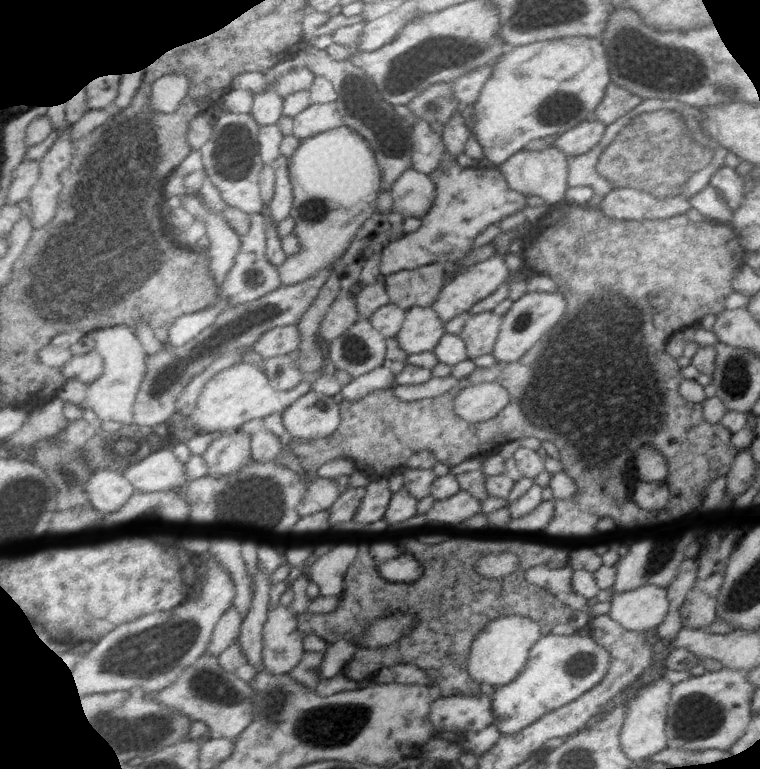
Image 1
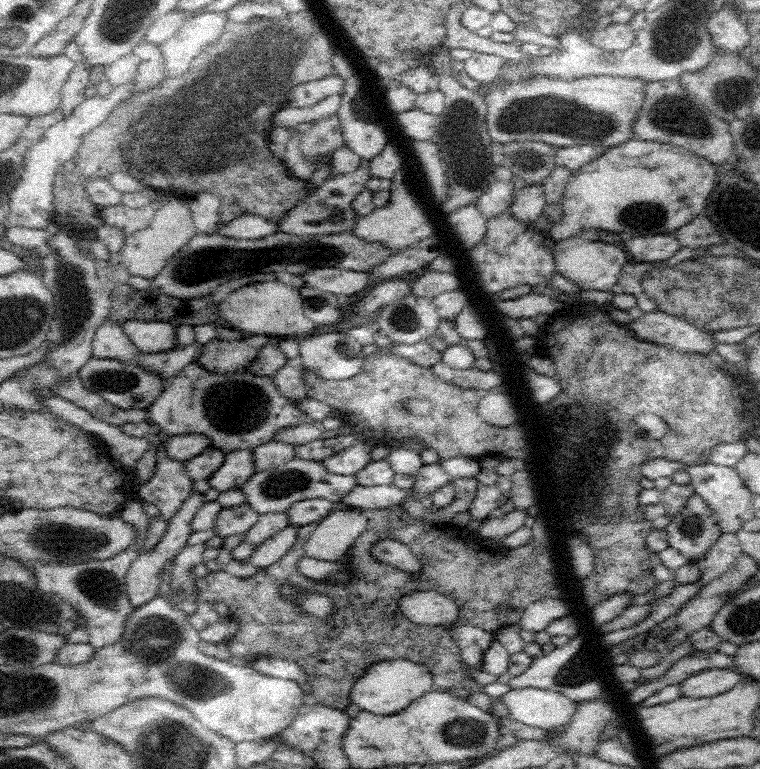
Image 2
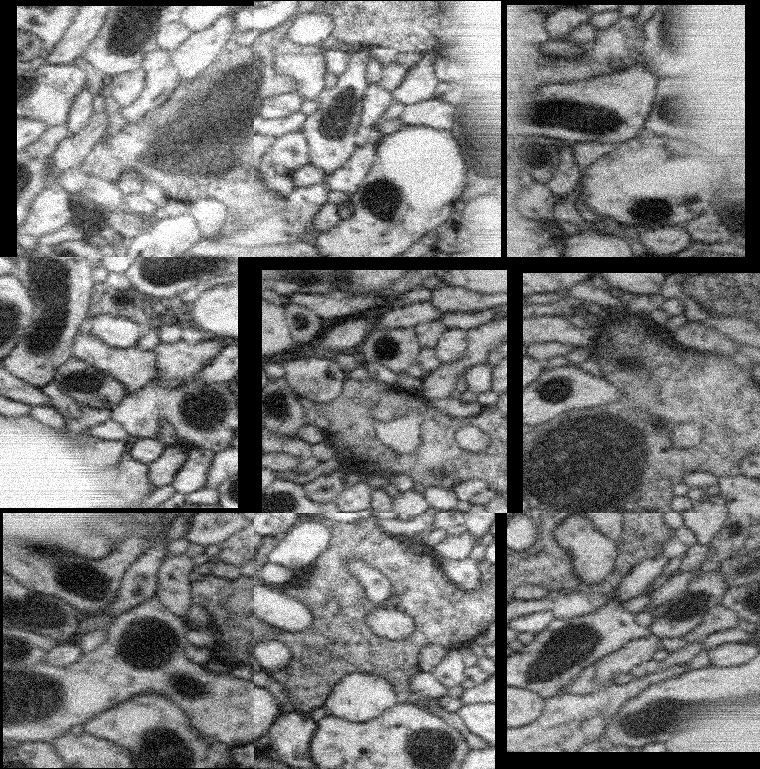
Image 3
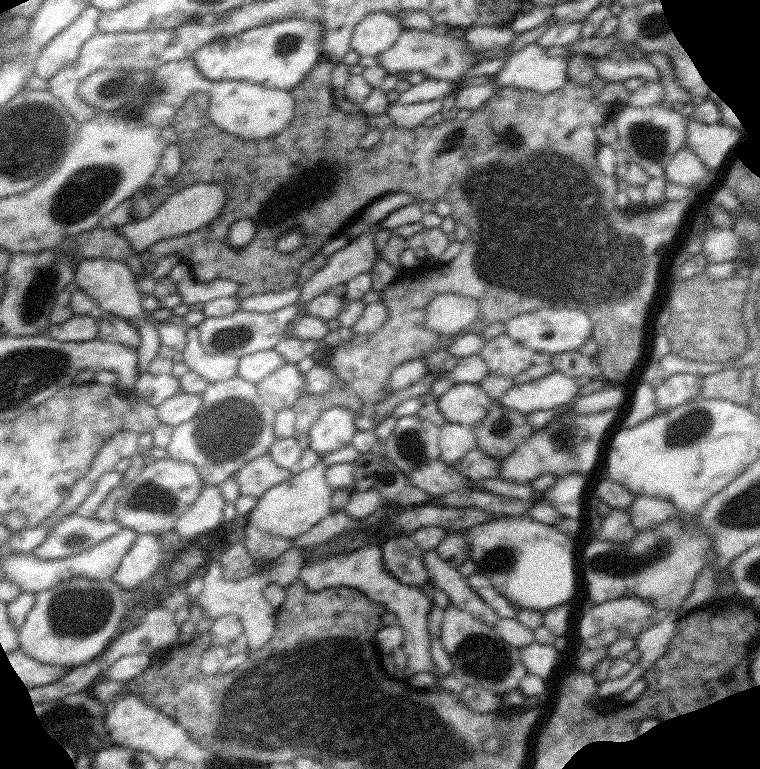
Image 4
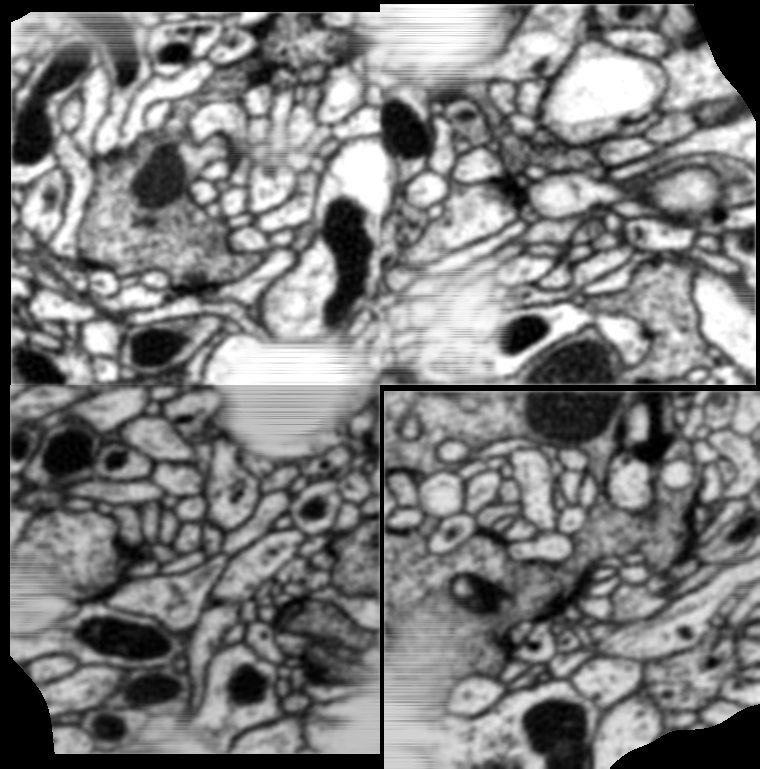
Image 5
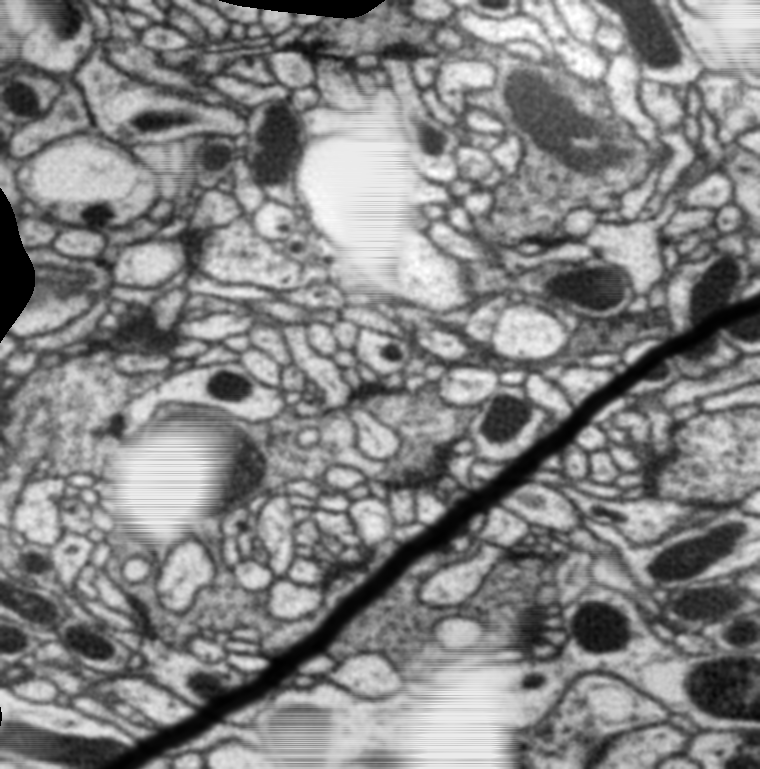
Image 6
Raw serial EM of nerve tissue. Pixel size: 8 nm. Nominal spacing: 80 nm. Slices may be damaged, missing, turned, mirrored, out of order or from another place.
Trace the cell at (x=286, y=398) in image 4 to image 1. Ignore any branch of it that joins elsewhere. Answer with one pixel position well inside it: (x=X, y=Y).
(x=321, y=495)

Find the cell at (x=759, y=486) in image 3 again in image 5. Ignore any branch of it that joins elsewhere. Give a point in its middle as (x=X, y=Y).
(x=752, y=406)

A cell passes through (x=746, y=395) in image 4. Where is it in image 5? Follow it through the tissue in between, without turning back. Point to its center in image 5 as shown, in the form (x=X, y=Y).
(x=671, y=129)

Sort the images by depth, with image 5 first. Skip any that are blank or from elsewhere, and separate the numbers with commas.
5, 6, 3, 2, 1, 4

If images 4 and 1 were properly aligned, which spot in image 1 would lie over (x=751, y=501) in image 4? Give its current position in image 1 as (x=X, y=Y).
(x=535, y=16)

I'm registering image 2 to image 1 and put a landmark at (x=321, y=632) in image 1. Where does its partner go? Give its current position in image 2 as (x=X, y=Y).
(x=229, y=596)

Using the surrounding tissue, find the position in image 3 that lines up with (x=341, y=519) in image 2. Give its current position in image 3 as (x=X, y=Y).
(x=307, y=529)

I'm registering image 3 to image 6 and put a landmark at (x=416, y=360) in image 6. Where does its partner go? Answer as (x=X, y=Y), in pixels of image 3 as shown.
(x=363, y=356)

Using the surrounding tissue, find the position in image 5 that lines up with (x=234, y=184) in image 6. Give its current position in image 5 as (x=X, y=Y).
(x=456, y=145)

